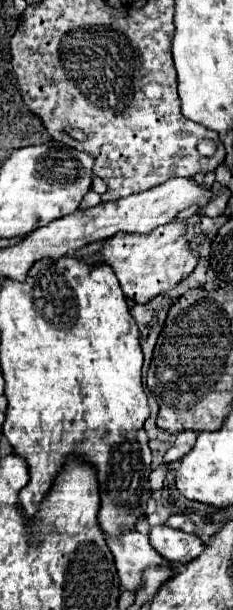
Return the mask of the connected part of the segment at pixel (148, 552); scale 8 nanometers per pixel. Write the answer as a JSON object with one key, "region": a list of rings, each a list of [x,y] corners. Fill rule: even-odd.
{"region":[[[125,530],[121,536],[109,536],[107,546],[115,556],[121,586],[131,592],[141,588],[145,568],[169,564],[153,550],[149,538],[139,534],[137,530]]]}

